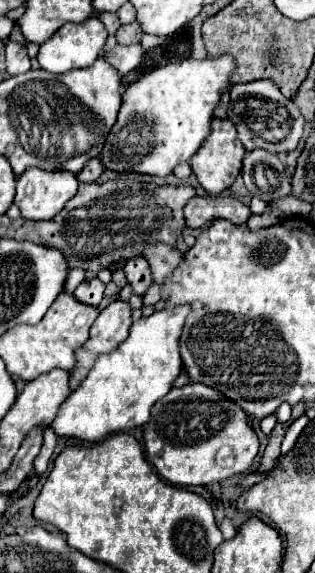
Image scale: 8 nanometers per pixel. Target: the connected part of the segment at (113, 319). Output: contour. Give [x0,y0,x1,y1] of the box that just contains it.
[70,300,132,390]

